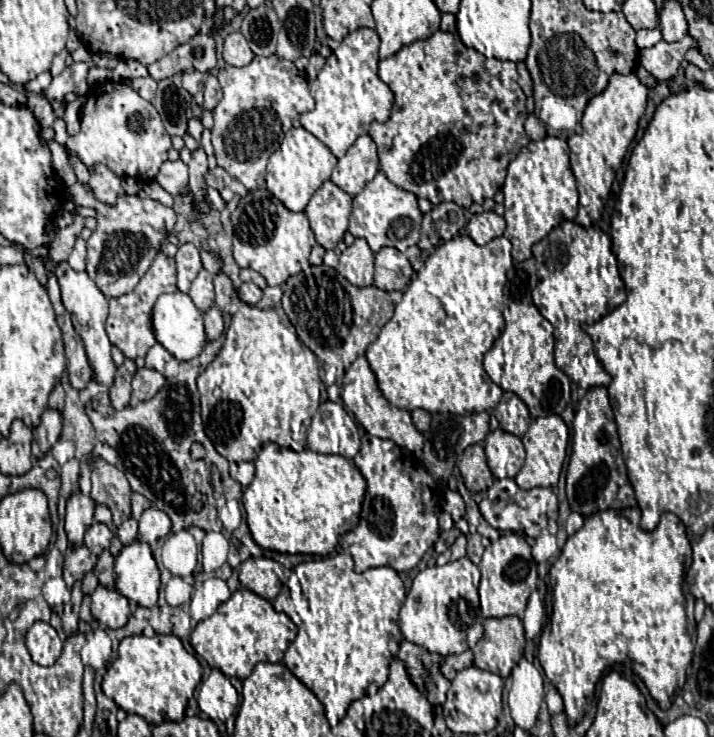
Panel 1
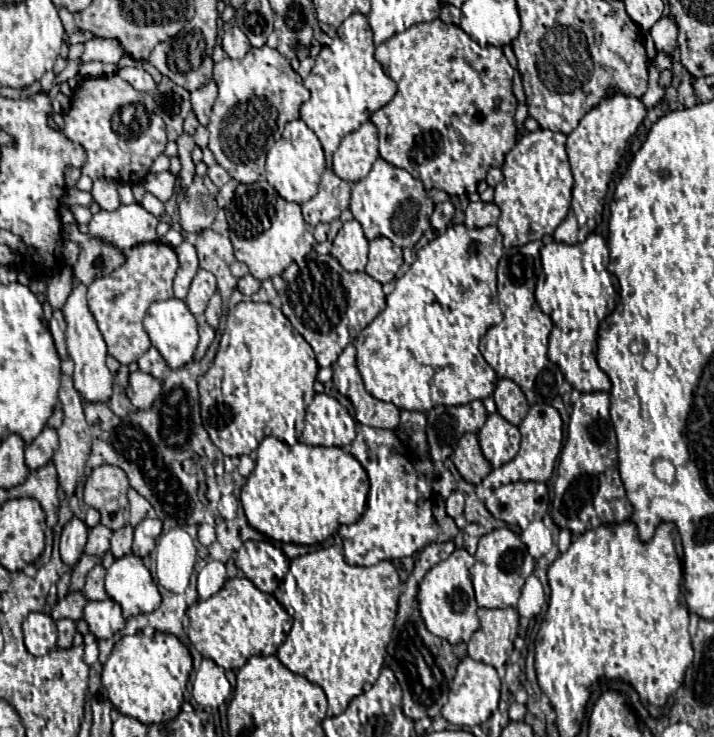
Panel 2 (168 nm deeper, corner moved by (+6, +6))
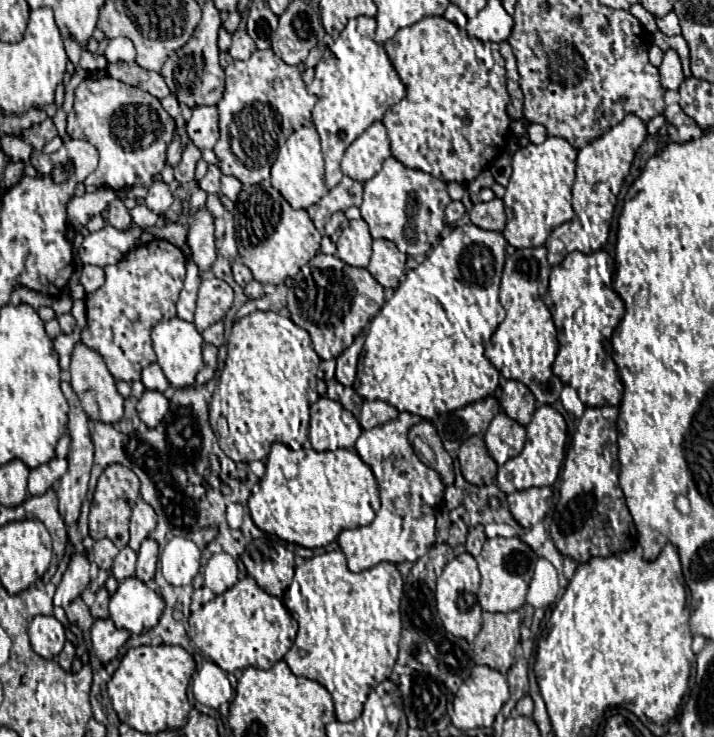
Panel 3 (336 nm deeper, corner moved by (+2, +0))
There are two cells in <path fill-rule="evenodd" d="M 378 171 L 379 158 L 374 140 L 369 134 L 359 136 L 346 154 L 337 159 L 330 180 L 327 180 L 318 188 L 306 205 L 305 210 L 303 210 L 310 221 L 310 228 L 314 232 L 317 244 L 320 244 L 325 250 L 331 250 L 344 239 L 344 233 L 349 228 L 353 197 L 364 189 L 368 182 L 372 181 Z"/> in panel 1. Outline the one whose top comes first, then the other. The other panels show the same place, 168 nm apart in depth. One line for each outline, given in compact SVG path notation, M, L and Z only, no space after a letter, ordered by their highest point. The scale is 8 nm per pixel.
M369 134L359 136L349 150L337 159L330 181L356 196L379 171L377 146Z
M327 180L318 188L306 205L304 213L310 221L317 244L331 250L344 239L348 231L353 196Z

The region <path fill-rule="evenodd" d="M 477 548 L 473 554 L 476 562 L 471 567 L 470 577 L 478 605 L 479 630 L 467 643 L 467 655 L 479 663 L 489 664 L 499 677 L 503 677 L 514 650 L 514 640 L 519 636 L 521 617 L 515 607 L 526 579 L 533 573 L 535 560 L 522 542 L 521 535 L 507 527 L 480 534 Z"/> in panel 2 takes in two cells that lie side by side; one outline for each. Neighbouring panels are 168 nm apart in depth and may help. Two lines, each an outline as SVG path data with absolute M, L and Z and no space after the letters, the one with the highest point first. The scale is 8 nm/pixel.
M507 527L491 530L489 533L480 534L477 548L473 554L476 562L471 567L470 577L478 607L488 609L517 607L526 579L532 575L535 567L535 560L522 542L521 535L515 534Z
M478 607L479 630L467 643L467 655L479 663L489 664L499 677L505 669L514 650L514 640L519 636L520 615L515 608L488 609Z

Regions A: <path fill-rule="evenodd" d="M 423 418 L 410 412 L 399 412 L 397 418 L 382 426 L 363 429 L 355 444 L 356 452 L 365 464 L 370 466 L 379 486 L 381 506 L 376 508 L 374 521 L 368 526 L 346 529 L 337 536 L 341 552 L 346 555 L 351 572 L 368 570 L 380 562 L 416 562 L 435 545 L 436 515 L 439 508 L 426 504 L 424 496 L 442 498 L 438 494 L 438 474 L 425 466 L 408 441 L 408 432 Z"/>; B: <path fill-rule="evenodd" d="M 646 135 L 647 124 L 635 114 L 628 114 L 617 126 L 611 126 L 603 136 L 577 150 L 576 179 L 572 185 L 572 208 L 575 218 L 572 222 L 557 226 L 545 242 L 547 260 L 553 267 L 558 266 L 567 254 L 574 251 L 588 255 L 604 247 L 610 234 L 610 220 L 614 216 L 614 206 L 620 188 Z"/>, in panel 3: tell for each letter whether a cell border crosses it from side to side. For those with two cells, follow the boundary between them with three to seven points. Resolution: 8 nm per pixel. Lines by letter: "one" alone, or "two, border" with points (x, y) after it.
A: one
B: one

